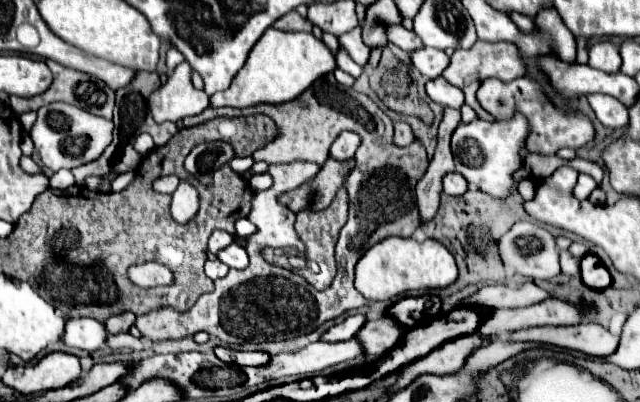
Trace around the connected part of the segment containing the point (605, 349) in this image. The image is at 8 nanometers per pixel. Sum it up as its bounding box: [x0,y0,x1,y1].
[509,323,619,357]

